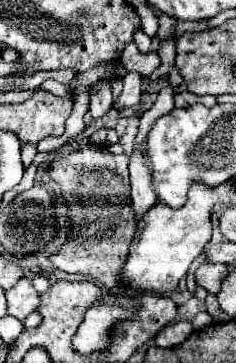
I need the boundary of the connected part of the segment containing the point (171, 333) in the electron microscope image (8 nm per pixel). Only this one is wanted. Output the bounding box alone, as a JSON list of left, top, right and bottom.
[156,321,192,347]

